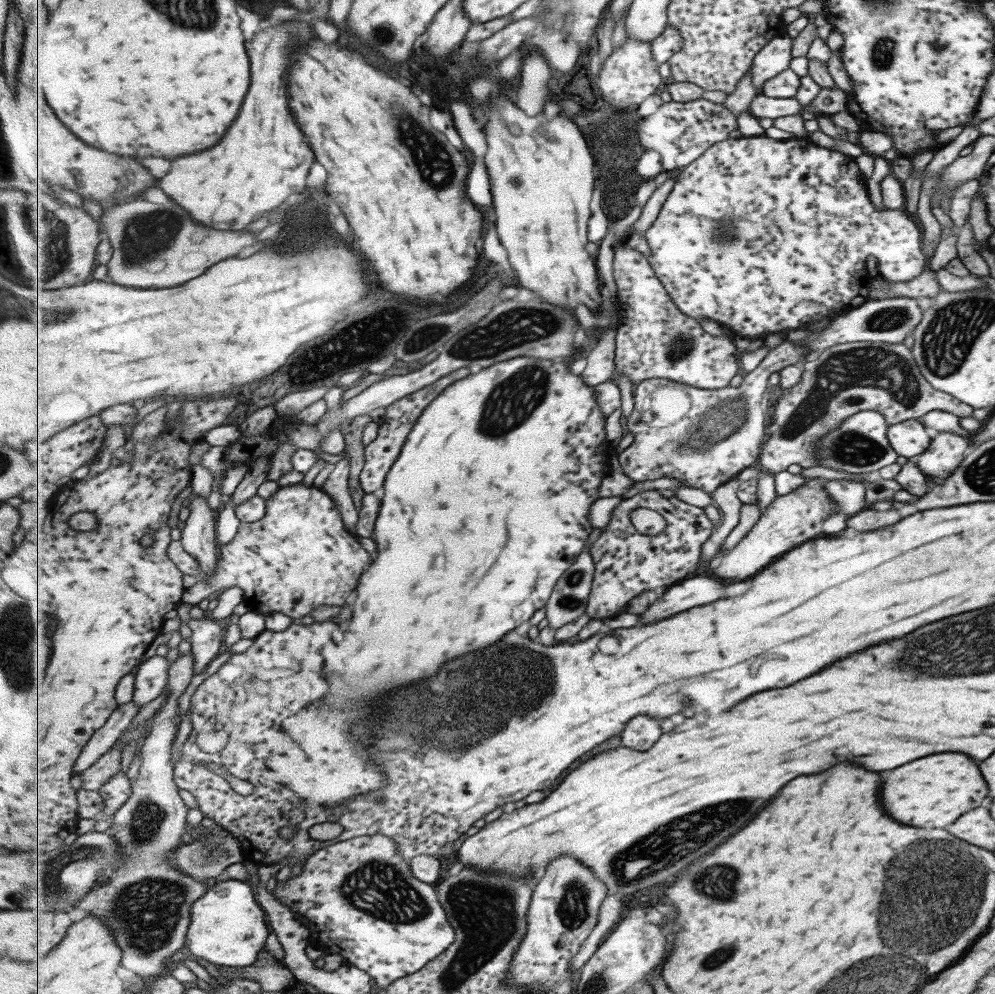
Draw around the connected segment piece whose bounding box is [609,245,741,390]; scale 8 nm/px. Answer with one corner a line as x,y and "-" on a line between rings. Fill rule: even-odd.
618,246
614,258
614,277
617,303
622,317
618,321
616,372
614,378
609,381
615,381
617,375
624,372
631,384
639,384
649,379
669,379
707,390
719,390
731,384
731,380
739,374
741,352
737,352
737,345
726,337
708,334
699,321
685,315
663,286
662,280
655,274
648,255
630,246

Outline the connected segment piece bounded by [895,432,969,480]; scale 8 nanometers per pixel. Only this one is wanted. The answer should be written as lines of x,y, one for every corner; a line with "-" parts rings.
938,432
921,454
909,459
898,455
895,463
901,466
908,460
915,461
914,465
917,465
927,478
935,477
943,480
962,461
967,444
968,440
961,435

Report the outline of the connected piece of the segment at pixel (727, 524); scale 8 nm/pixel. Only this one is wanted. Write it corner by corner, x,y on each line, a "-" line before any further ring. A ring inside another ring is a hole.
735,478
729,483
725,483
719,487
715,492
712,492
711,498
716,506
721,509
723,513
723,523
715,529
711,538
707,540
707,543
703,546
702,559
693,574
698,571
702,571
703,567
709,560
713,560
719,551
721,551
721,546
725,543
731,532
740,524
741,509
743,508
744,502
738,495
738,490
740,485
743,484
739,478

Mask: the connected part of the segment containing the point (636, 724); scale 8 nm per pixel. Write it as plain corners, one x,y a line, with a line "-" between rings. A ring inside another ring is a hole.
637,716
627,724
626,731
620,736
621,746
635,750
649,750
663,734
660,720
651,716

